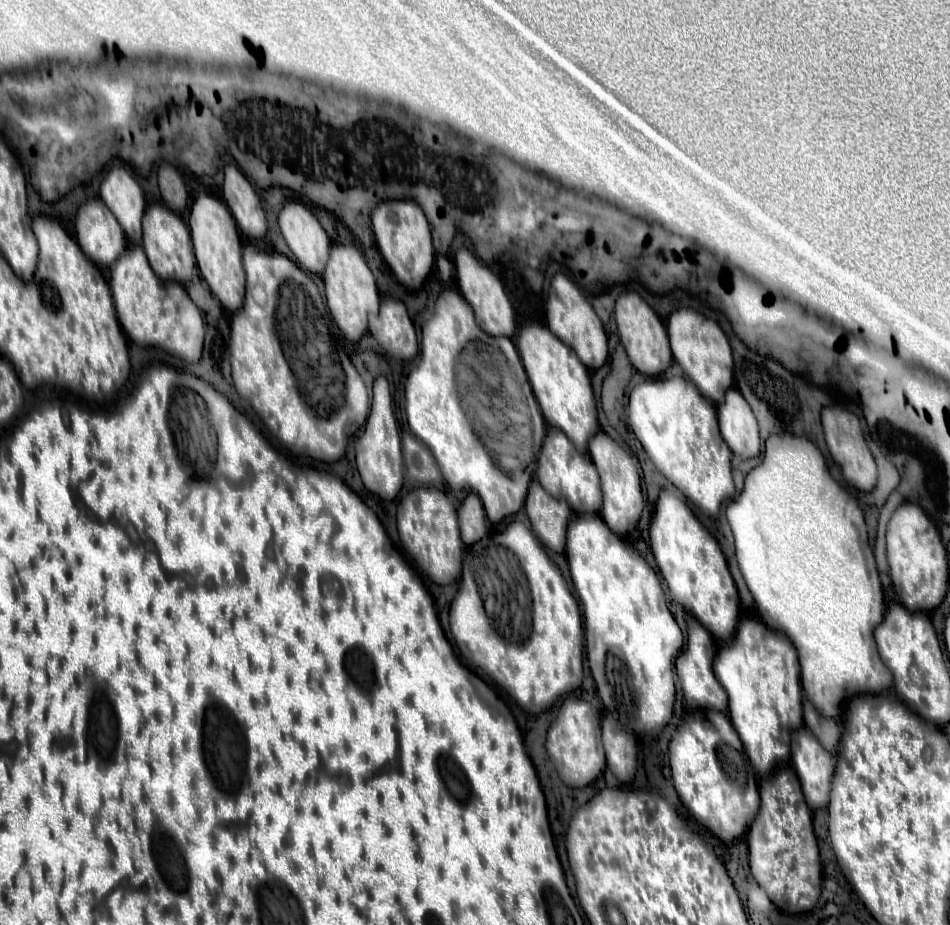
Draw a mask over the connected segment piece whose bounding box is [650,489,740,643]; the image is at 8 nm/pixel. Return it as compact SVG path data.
M676 489L662 491L658 497L650 525L650 545L672 599L694 615L698 623L720 643L728 643L736 631L740 615L740 599L734 579L716 539L694 517L694 513L686 507L684 495Z

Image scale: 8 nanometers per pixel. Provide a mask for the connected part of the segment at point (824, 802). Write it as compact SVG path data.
M808 729L792 731L792 763L808 807L812 811L828 807L836 759L816 743Z

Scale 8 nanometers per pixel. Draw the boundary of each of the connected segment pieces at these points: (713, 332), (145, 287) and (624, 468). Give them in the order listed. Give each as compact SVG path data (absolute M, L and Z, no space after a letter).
M678 309L672 313L668 321L668 337L670 337L672 355L686 373L686 377L696 385L700 395L720 405L724 401L724 393L732 385L734 365L732 365L732 351L728 339L724 331L718 327L718 323L702 317L692 309Z
M140 245L128 247L114 263L110 271L110 291L118 321L136 345L160 347L186 363L200 361L204 347L204 319L200 309L192 303L180 283L164 283L154 275Z
M602 431L590 443L590 459L596 465L596 469L600 473L600 481L602 481L604 503L602 503L600 517L612 533L616 533L618 537L624 537L638 523L642 509L644 509L644 497L642 497L640 475L638 475L638 461Z

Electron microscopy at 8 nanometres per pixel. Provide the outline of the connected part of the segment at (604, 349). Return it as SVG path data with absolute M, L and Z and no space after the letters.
M562 273L554 275L552 285L550 285L550 299L548 299L548 313L546 313L546 325L548 329L568 347L572 347L576 351L576 355L580 357L580 361L588 367L588 369L600 369L606 363L608 357L608 341L606 341L606 333L604 327L598 319L598 315L594 313L592 305L584 299L584 295L580 293L580 289Z

